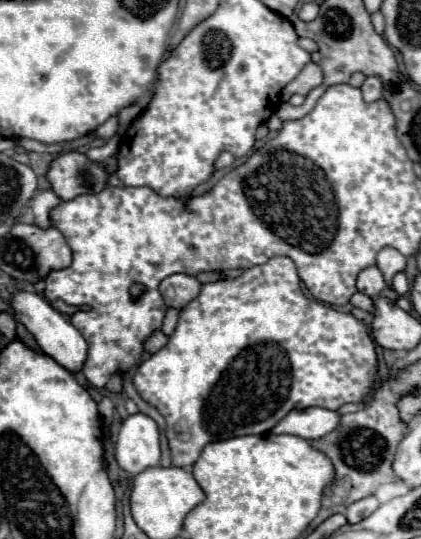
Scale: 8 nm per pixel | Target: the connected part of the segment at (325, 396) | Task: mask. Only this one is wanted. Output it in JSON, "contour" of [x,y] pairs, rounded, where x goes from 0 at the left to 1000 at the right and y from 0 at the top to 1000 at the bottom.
{"contour":[[[648,477],[629,492],[596,495],[558,518],[520,518],[511,525],[487,525],[477,532],[477,544],[425,577],[425,599],[420,599],[411,622],[401,625],[397,640],[325,681],[321,699],[316,699],[316,718],[354,751],[373,755],[373,763],[392,774],[411,863],[416,866],[444,866],[444,863],[458,863],[468,855],[477,833],[492,822],[549,814],[549,811],[572,811],[572,807],[634,803],[658,781],[667,781],[696,759],[729,759],[729,755],[800,759],[819,748],[857,748],[862,740],[876,737],[876,729],[886,722],[891,685],[895,685],[895,655],[891,655],[886,629],[881,629],[867,599],[848,596],[834,581],[810,581],[810,577],[796,577],[791,570],[777,570],[777,566],[748,558],[748,555],[734,555],[715,540],[715,518],[705,510],[701,488],[686,477]]]}

